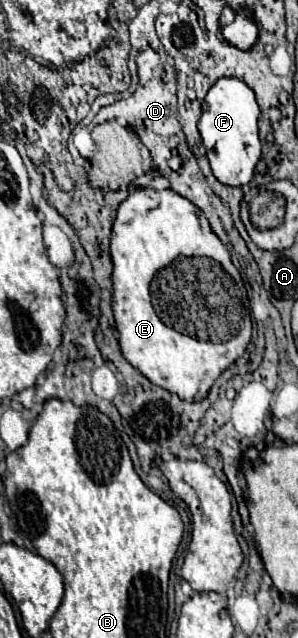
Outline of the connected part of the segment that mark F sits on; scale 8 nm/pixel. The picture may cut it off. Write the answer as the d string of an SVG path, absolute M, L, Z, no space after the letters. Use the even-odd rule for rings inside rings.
M218 79L202 103L198 131L208 153L214 177L228 187L242 187L254 177L254 167L260 161L258 139L260 109L254 91L240 79Z

